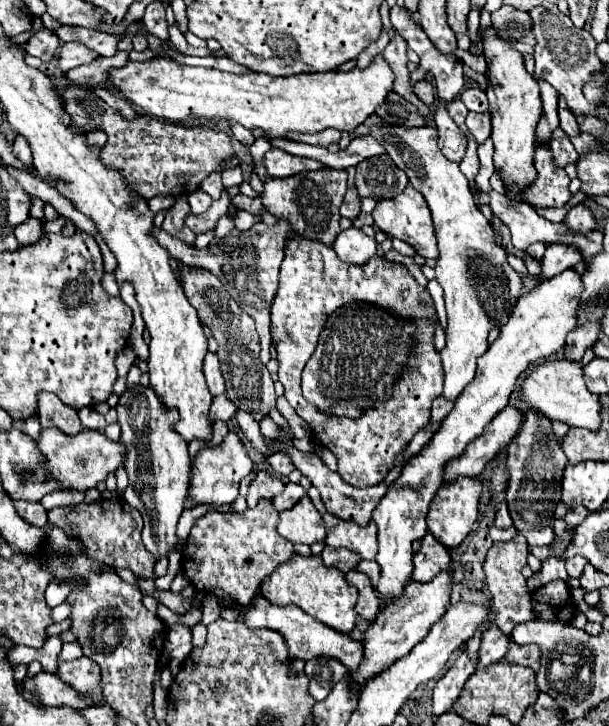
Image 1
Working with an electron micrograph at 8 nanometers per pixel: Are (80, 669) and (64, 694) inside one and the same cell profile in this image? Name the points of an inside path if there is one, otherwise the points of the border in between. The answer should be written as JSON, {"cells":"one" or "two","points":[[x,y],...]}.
{"cells":"two","points":[[57,674],[64,683],[90,698],[95,703],[95,706]]}

